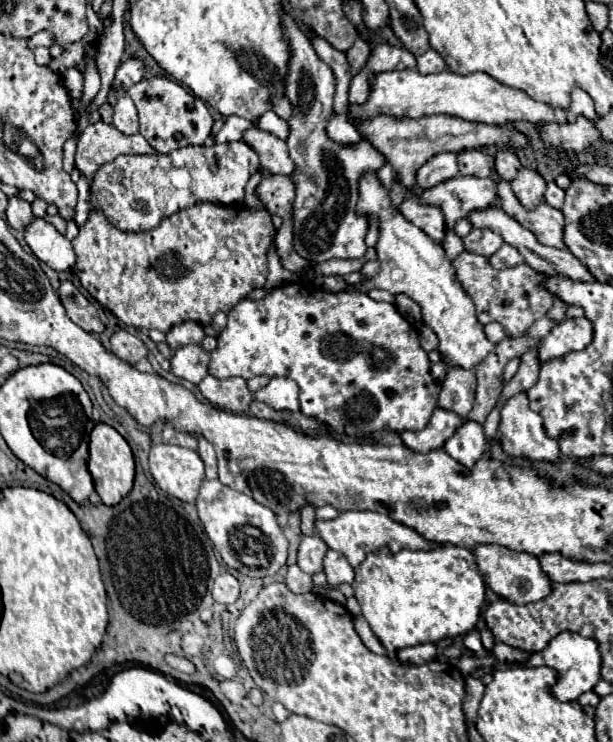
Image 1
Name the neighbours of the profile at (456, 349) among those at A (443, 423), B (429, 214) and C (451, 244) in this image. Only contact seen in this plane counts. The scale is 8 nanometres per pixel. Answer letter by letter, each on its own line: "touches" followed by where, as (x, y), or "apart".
A: apart
B: touches (419, 228)
C: touches (445, 253)

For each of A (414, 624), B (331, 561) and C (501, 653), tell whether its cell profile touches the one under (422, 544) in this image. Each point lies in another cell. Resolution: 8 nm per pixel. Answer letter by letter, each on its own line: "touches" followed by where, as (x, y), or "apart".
A: touches (395, 552)
B: touches (343, 555)
C: apart

